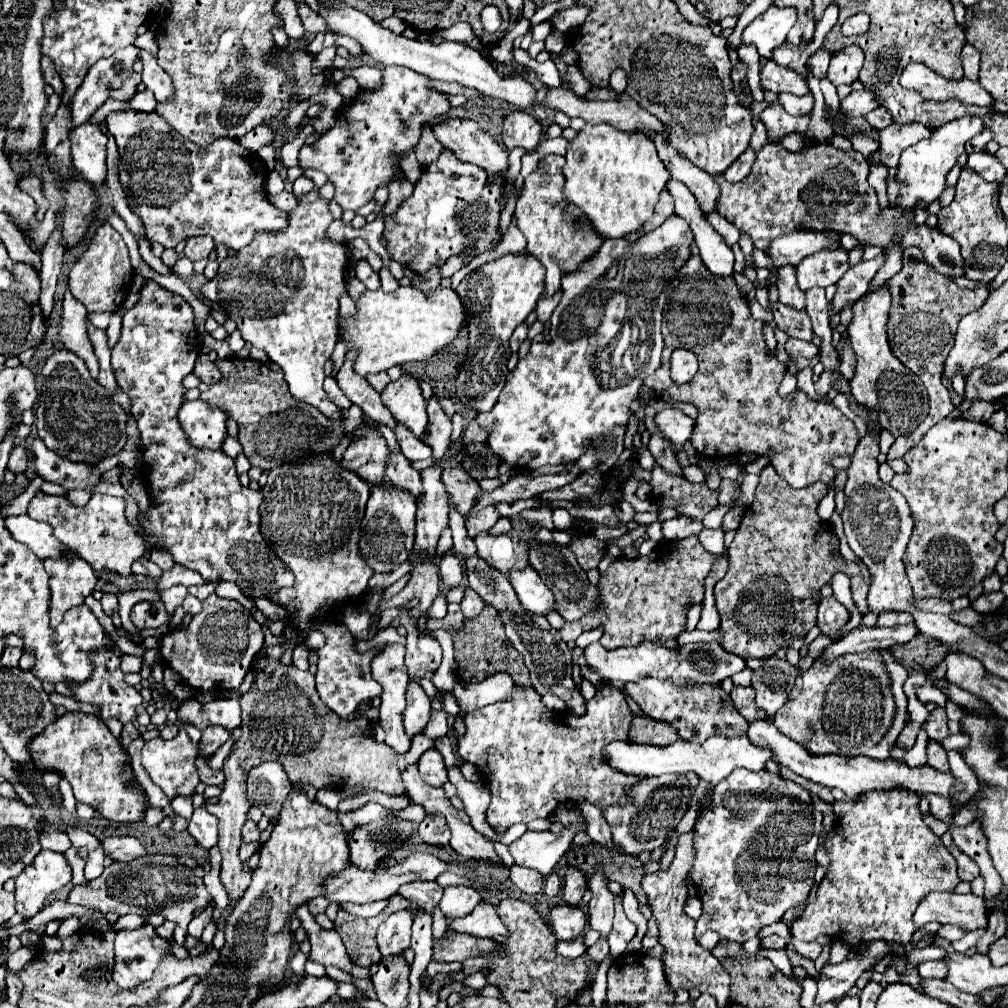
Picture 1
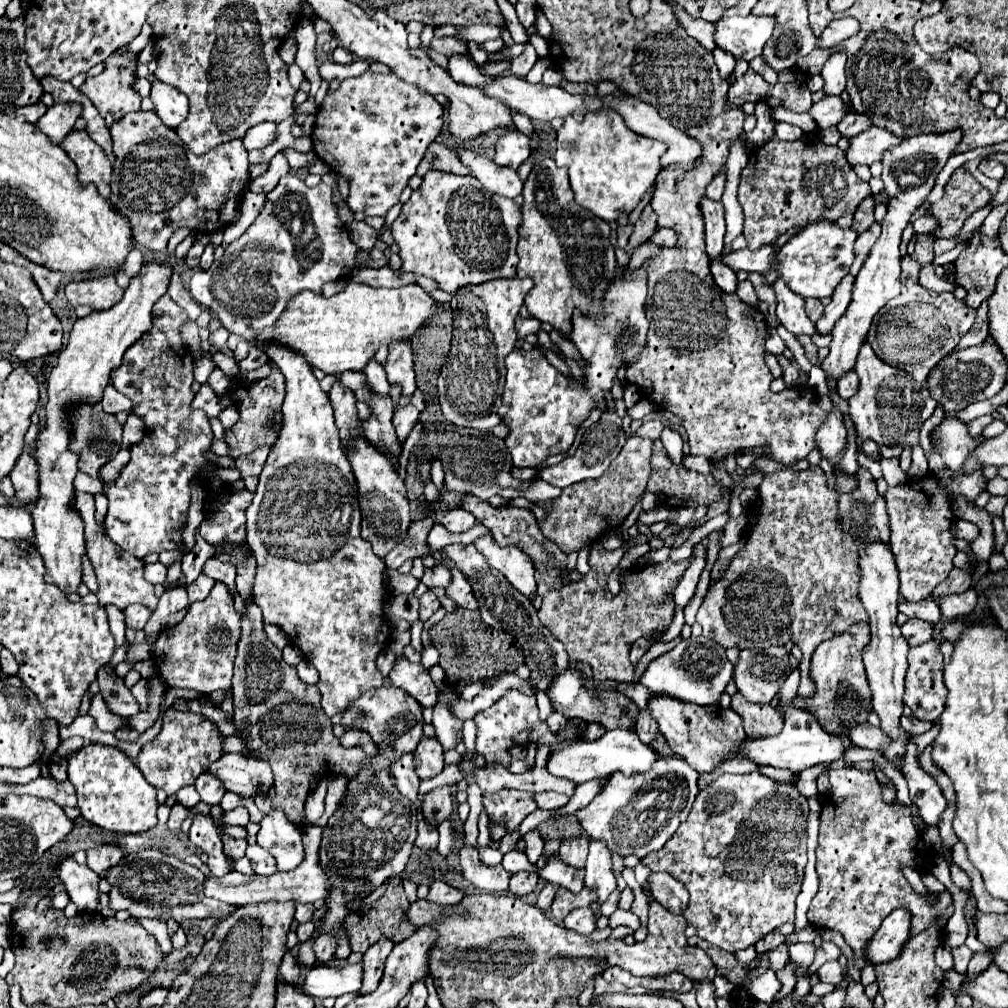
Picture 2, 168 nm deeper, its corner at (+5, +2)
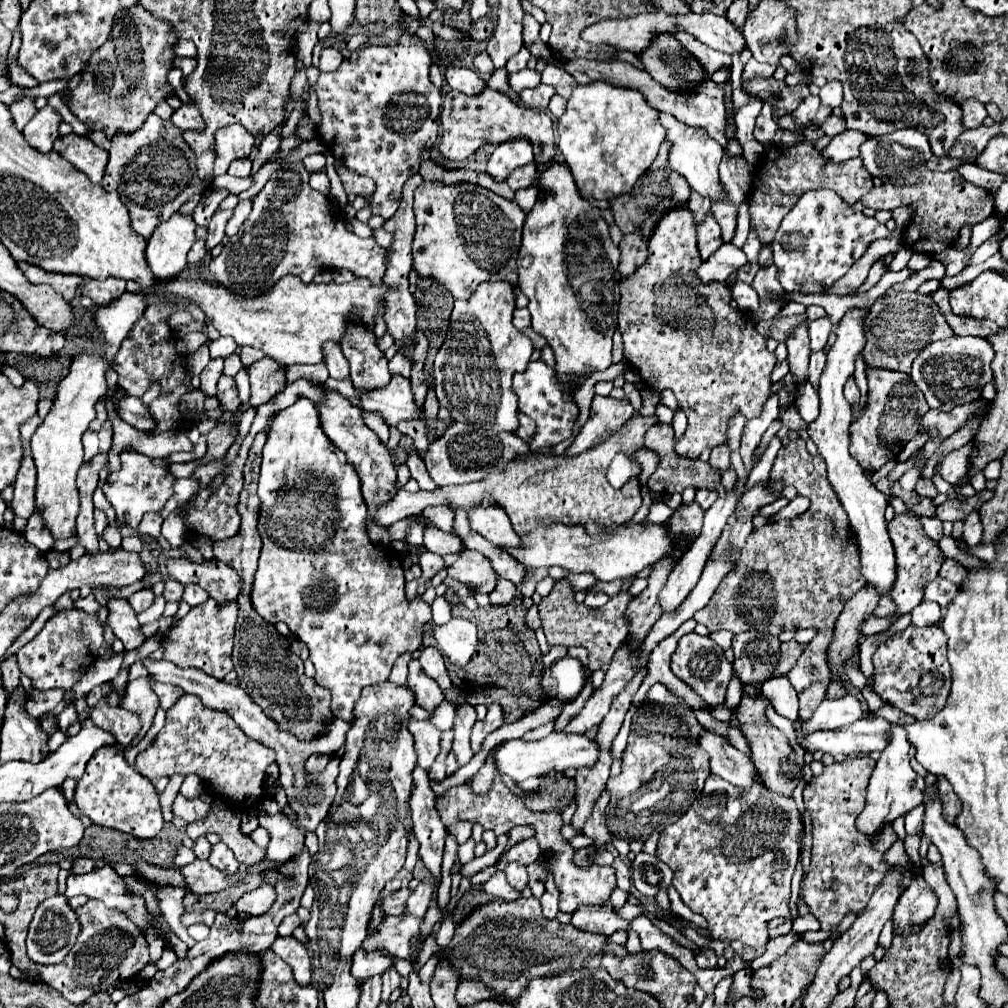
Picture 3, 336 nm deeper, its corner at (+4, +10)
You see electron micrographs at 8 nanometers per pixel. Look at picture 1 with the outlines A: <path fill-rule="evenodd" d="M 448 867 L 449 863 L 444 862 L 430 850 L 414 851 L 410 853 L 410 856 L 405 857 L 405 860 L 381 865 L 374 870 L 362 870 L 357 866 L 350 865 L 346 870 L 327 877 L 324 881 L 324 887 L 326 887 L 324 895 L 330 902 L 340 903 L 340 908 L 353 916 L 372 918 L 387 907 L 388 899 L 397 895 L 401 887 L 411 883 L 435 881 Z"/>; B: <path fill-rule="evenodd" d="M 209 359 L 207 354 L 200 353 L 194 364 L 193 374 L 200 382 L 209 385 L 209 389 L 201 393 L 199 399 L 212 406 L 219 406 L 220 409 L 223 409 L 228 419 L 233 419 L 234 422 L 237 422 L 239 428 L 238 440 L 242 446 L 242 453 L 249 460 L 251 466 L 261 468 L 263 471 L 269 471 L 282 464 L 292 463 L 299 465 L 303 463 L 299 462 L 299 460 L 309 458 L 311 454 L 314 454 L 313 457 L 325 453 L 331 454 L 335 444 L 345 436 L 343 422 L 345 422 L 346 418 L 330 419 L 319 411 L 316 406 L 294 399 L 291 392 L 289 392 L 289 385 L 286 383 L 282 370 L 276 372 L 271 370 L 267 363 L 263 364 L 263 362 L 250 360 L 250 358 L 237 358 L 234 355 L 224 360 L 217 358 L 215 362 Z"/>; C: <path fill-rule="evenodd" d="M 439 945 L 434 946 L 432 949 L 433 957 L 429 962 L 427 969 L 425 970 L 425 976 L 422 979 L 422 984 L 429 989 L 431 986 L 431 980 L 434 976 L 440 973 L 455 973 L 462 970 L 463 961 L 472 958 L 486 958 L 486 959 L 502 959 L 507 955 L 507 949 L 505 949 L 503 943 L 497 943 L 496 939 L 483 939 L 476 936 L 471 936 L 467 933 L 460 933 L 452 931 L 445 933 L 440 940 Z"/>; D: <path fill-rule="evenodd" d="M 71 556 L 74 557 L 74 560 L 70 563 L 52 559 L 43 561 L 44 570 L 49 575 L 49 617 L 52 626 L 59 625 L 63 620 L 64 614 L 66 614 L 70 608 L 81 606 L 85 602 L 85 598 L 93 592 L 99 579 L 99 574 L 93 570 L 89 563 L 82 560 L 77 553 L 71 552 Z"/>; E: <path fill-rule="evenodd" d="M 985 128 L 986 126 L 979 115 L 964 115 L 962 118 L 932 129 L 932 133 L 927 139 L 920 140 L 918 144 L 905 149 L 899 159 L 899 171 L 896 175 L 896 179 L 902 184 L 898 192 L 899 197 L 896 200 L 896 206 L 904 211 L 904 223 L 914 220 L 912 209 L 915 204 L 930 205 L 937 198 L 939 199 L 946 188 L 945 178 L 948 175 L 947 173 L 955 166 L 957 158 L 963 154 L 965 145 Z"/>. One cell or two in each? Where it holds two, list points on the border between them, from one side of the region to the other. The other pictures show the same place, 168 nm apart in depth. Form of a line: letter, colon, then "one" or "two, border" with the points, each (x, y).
A: two, border (387, 900), (378, 899), (361, 904), (344, 901), (340, 904)
B: two, border (214, 362), (221, 376), (209, 385)
C: two, border (432, 960), (440, 962), (456, 960), (461, 963)
D: one
E: one

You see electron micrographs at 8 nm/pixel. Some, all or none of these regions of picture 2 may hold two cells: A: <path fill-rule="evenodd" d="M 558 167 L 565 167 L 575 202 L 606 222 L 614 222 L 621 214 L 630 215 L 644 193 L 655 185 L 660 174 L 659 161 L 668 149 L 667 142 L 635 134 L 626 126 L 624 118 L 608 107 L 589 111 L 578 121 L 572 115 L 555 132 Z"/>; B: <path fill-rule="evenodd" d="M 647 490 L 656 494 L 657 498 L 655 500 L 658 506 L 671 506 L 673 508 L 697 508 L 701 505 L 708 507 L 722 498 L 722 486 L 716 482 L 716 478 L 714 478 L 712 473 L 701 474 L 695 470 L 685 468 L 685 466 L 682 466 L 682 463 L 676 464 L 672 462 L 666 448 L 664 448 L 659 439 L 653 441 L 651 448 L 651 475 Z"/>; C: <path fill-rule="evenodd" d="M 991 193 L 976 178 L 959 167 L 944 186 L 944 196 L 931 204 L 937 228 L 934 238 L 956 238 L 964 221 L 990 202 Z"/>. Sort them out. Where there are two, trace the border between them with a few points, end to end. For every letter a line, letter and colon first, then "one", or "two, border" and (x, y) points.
A: one
B: one
C: one

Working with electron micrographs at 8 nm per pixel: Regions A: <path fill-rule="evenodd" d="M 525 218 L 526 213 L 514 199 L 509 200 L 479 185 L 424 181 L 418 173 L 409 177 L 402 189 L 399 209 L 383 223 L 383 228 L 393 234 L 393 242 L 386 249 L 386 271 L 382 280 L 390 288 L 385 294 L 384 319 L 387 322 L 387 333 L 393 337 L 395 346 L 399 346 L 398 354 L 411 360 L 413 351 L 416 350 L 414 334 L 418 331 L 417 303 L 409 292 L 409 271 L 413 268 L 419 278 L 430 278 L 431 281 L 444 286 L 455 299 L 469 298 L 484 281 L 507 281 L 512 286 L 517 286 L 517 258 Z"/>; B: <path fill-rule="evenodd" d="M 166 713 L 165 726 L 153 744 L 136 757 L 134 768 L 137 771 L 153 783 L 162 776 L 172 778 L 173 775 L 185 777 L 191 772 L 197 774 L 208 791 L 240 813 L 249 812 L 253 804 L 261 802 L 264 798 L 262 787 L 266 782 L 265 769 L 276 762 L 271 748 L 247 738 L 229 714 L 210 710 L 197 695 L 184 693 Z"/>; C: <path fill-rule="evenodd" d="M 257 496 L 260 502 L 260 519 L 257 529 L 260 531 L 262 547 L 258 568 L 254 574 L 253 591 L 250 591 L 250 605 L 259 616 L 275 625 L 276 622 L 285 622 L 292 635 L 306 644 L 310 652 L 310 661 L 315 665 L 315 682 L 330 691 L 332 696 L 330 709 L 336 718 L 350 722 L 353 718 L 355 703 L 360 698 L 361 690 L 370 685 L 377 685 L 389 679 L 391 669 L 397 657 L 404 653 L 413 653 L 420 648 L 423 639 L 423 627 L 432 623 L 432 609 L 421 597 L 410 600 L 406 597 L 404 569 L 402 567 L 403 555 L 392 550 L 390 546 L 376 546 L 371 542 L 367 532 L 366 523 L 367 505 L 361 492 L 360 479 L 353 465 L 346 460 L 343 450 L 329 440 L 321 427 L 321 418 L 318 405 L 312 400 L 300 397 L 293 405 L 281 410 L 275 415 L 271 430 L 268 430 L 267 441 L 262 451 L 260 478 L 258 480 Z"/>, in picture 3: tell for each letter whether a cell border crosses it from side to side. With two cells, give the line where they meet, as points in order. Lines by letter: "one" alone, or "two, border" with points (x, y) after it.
A: two, border (424, 181), (413, 193), (412, 206), (415, 227), (411, 241), (412, 267)
B: one
C: one

